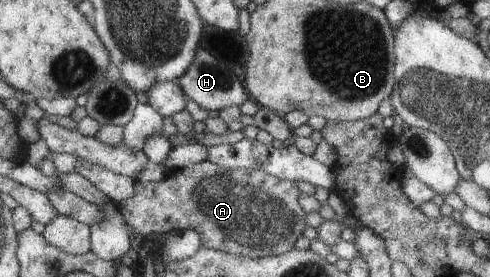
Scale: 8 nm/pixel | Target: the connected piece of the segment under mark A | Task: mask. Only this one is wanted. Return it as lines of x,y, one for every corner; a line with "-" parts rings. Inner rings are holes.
204,160
200,163
188,166
187,168
168,173
166,179
159,182
142,183
135,181
133,188
133,196
125,199
125,201
117,205
117,207
119,208
120,215
123,217
124,223
133,229
133,235
139,235
141,237
147,237
147,235
151,234
159,234
163,236
168,232
193,229
197,233
197,235
199,235
200,243
202,244
203,248
210,248
235,256
246,256
247,258
260,259
266,256
279,256
280,254
290,251
292,248
294,248
296,240
300,236
302,236
303,230
306,226
305,213
298,205
298,198
300,197
300,192
299,189
297,189
296,183
288,180
276,179
275,177
272,177
271,175
268,175
267,173
264,173
260,170
225,170
219,168
217,165
212,165
210,162

